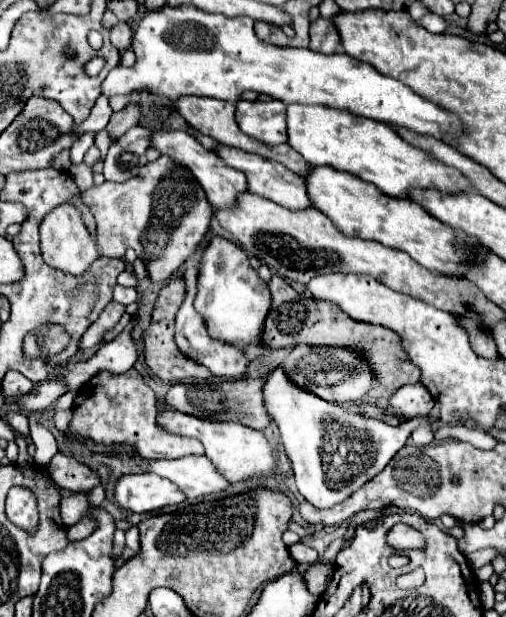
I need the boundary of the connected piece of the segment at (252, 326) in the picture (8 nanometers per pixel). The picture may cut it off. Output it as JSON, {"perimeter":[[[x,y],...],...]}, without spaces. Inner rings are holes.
{"perimeter":[[[215,237],[205,247],[201,257],[199,293],[195,299],[195,307],[197,311],[201,311],[201,315],[205,315],[209,333],[215,339],[233,343],[245,351],[251,345],[261,349],[259,339],[265,315],[269,311],[269,287],[249,265],[247,253],[239,245],[223,237]]]}

